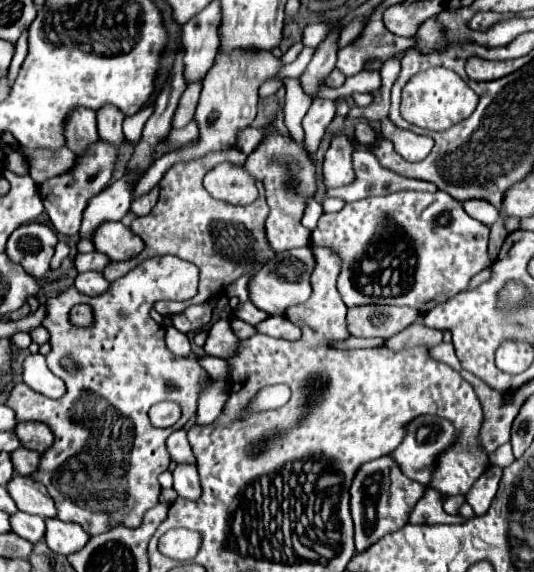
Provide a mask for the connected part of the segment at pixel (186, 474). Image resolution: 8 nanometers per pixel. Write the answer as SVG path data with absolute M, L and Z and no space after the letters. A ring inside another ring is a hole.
M179 464L173 470L173 486L162 489L161 502L173 504L175 500L197 500L201 496L201 484L199 474L193 464Z

